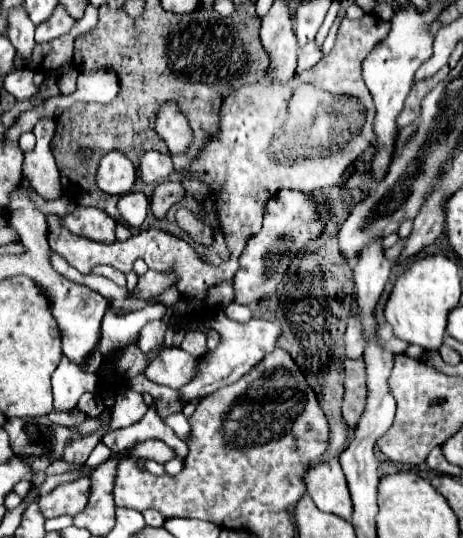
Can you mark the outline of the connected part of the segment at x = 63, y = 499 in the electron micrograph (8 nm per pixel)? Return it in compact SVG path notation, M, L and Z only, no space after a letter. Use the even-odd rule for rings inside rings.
M77 478L73 482L65 482L57 488L53 488L49 494L45 494L39 500L39 508L45 518L55 518L61 514L75 516L83 504L87 504L87 492L89 492L89 478Z

